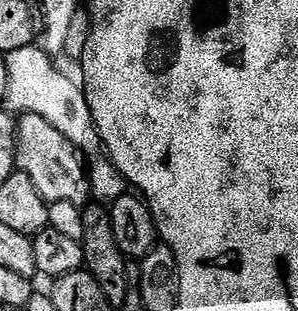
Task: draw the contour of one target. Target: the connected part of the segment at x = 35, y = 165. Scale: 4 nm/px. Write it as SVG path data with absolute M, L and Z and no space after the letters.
M34 112L24 113L17 120L17 167L16 171L27 174L35 182L42 198L49 205L55 202L71 202L78 206L90 203L89 177L83 157L77 148L47 122Z

